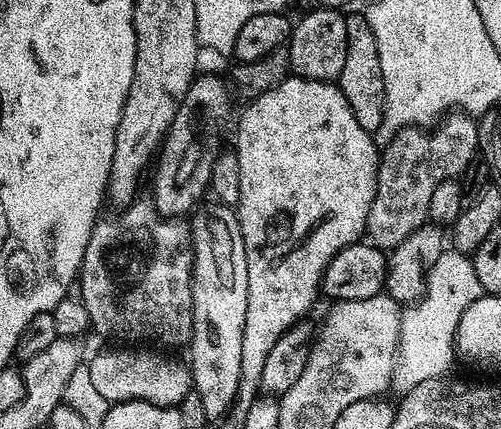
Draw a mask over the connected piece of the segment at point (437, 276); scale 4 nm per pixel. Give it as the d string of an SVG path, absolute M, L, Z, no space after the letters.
M460 251L441 253L429 272L424 297L401 314L401 343L397 350L397 366L393 369L392 392L404 395L427 379L448 374L455 362L451 339L456 338L459 319L463 319L461 301L469 301L469 293L482 293L479 279L473 274L472 260Z

